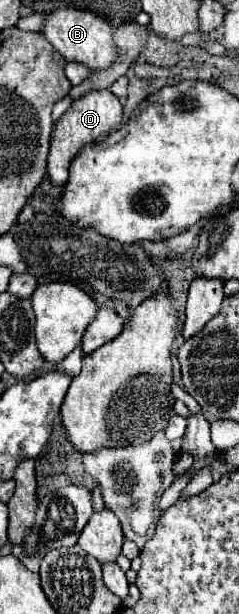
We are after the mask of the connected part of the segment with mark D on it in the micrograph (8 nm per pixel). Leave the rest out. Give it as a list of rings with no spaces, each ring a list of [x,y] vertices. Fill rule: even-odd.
[[[109,89],[91,91],[91,93],[75,99],[73,105],[61,115],[61,119],[53,127],[49,163],[47,163],[47,173],[53,181],[53,185],[61,187],[67,183],[69,163],[81,151],[83,145],[87,145],[91,141],[101,141],[105,135],[109,135],[111,129],[117,129],[121,125],[121,121],[123,121],[123,107]]]

